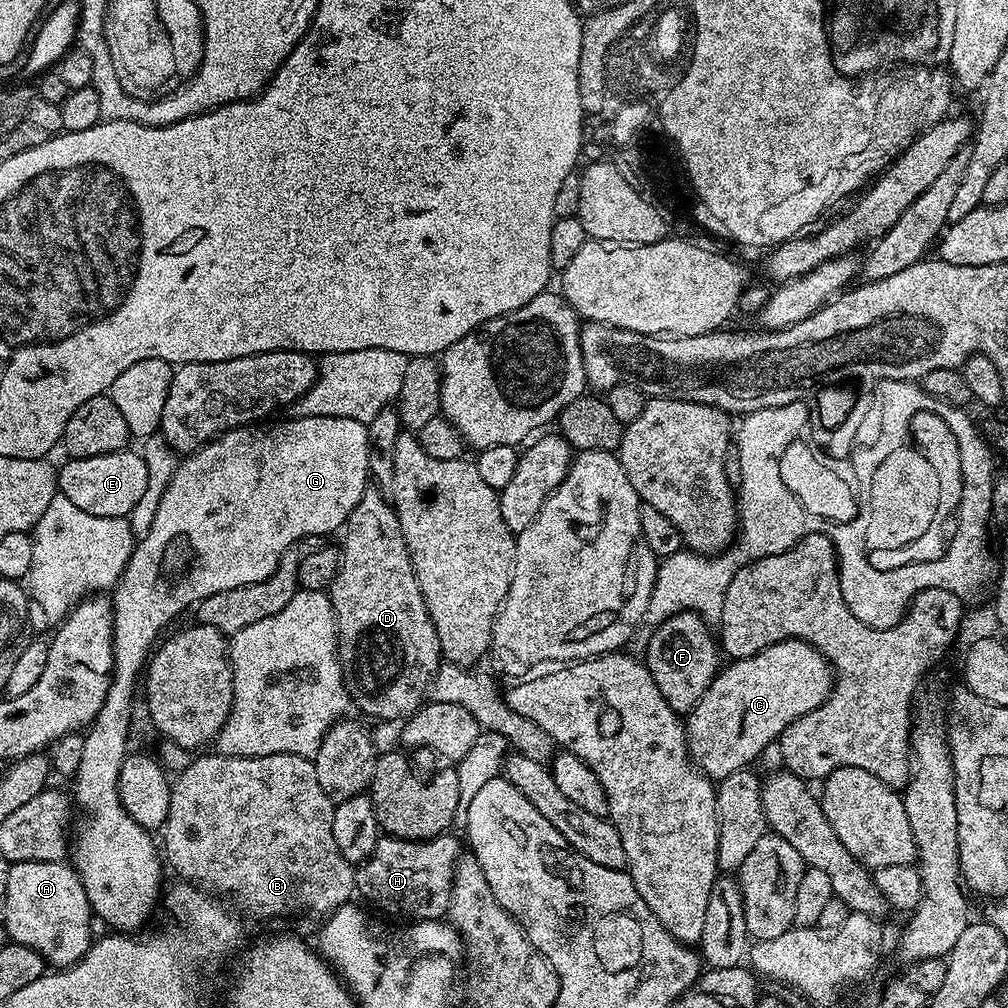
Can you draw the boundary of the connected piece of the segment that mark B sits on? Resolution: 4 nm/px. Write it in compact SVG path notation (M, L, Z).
M289 752L282 754L266 754L265 756L200 756L189 759L184 767L172 780L170 794L170 814L162 829L162 856L177 872L181 881L199 886L213 894L219 894L229 901L237 900L248 912L256 916L320 916L327 918L353 899L356 892L356 868L338 850L338 842L334 842L334 801L318 786L316 765L309 757L295 756Z

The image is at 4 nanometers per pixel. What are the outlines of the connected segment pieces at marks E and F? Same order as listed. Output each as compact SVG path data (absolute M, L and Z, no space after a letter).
M125 450L94 458L72 458L59 465L59 495L95 516L131 517L134 505L146 490L146 462L139 451Z
M679 612L651 629L646 663L670 710L681 714L692 712L722 667L717 637L713 629L711 632L708 628L711 628L709 621L703 620L698 613Z

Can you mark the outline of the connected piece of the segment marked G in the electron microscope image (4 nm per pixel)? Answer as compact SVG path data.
M296 416L295 418L291 419L292 420L280 420L277 422L277 424L268 424L272 422L257 422L251 426L235 428L234 430L230 430L229 432L224 432L222 435L219 436L219 438L212 440L209 444L203 444L203 446L200 447L200 449L196 452L187 453L187 455L185 455L183 459L181 459L179 463L177 463L176 469L174 470L174 474L170 478L170 482L168 483L168 485L166 486L166 490L162 494L162 500L158 502L158 510L154 513L154 522L150 522L150 530L147 532L146 535L139 537L139 539L135 541L132 553L130 554L130 558L128 559L128 565L125 567L124 570L124 575L120 577L120 580L116 584L115 588L111 589L110 599L112 602L112 689L109 690L106 694L106 702L102 702L102 710L98 712L95 720L92 721L90 727L87 729L86 735L84 736L84 753L82 754L82 764L78 766L78 770L76 771L75 777L71 781L71 784L73 784L72 788L70 787L70 792L71 795L74 797L75 807L77 804L77 806L80 807L81 810L84 811L86 815L88 815L88 817L85 818L84 825L81 826L80 833L78 833L76 836L76 844L74 840L74 847L71 849L70 852L70 860L75 867L77 874L80 875L80 881L84 883L84 889L86 890L86 894L88 895L88 901L90 902L90 906L92 907L95 919L97 921L105 920L105 922L108 923L110 927L112 927L109 929L115 930L117 933L132 934L135 933L137 930L140 930L136 928L142 927L143 924L151 918L152 911L154 911L156 908L156 899L158 899L159 896L161 899L162 896L162 888L160 892L160 864L162 868L162 856L161 853L158 851L157 841L156 844L154 841L152 841L153 833L149 831L149 829L144 828L138 822L134 822L134 818L130 818L130 814L126 814L126 810L124 809L124 807L122 806L122 802L118 798L118 774L122 770L122 762L124 761L125 756L129 755L130 752L130 747L128 748L128 736L131 737L133 735L132 710L134 707L134 701L132 701L132 699L134 699L135 696L138 696L138 680L136 684L136 675L138 675L139 672L141 675L141 672L145 669L146 663L149 661L150 658L150 653L153 651L154 645L157 643L156 638L159 636L160 631L162 631L163 628L166 627L167 624L170 623L171 620L179 614L179 612L186 611L188 607L189 611L189 609L191 609L193 606L199 604L201 600L210 598L210 594L218 594L222 590L234 590L234 586L250 586L254 582L262 582L262 578L270 578L270 574L274 574L274 570L278 566L278 562L282 558L282 554L286 554L286 550L288 548L299 545L301 543L299 540L304 540L307 538L307 536L324 536L327 534L327 532L334 531L335 528L337 528L337 530L343 529L348 520L348 515L351 513L352 510L354 510L356 506L358 506L359 499L362 498L365 489L369 487L370 473L368 471L368 430L365 424L363 424L362 422L354 422L354 418L334 418L333 416Z

